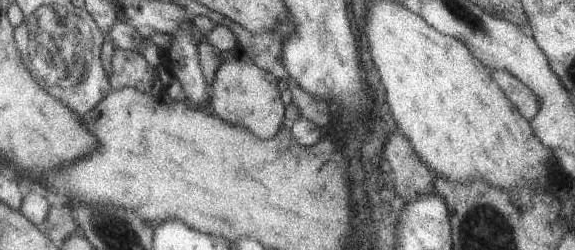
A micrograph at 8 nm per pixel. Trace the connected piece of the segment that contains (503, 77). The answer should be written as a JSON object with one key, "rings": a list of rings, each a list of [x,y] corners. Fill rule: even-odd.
{"rings":[[[489,71],[491,79],[505,93],[505,97],[507,97],[511,106],[515,107],[523,115],[524,119],[530,122],[535,117],[535,113],[539,111],[539,99],[537,99],[537,95],[529,87],[525,87],[514,75],[507,73],[507,71]]]}

